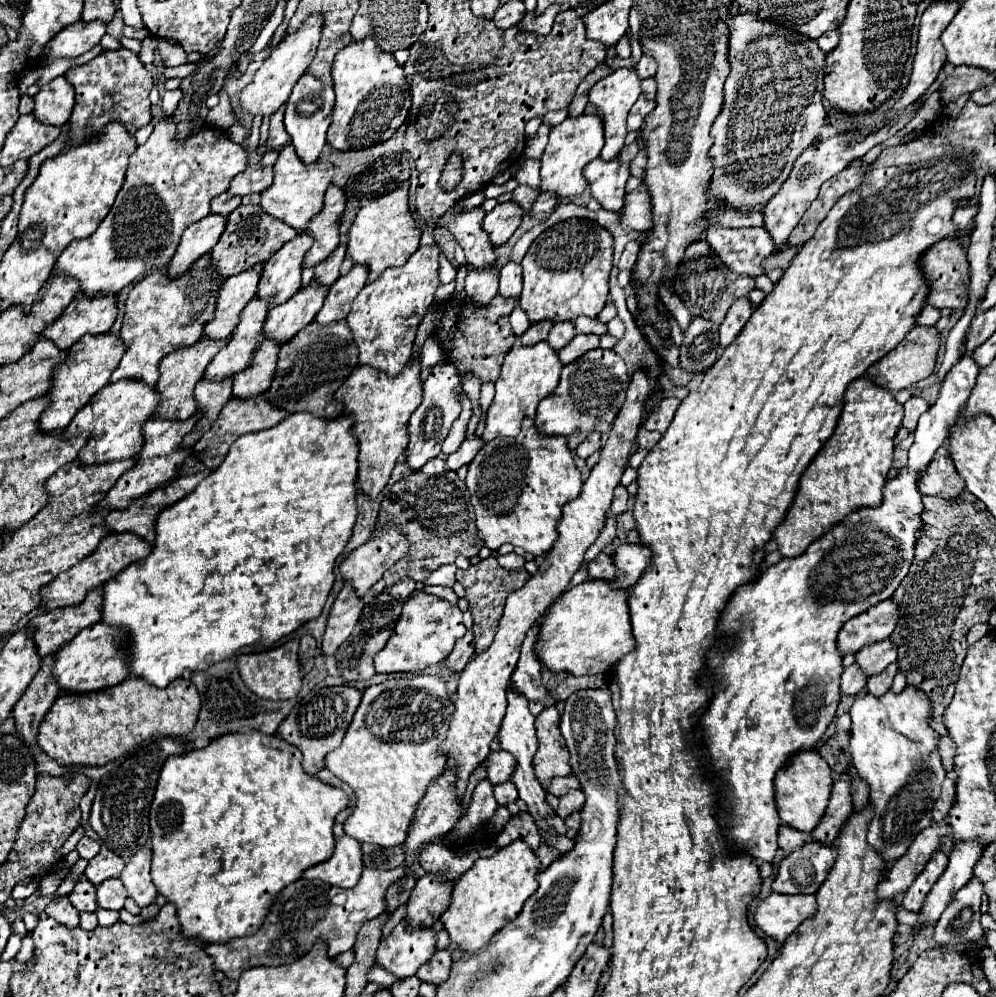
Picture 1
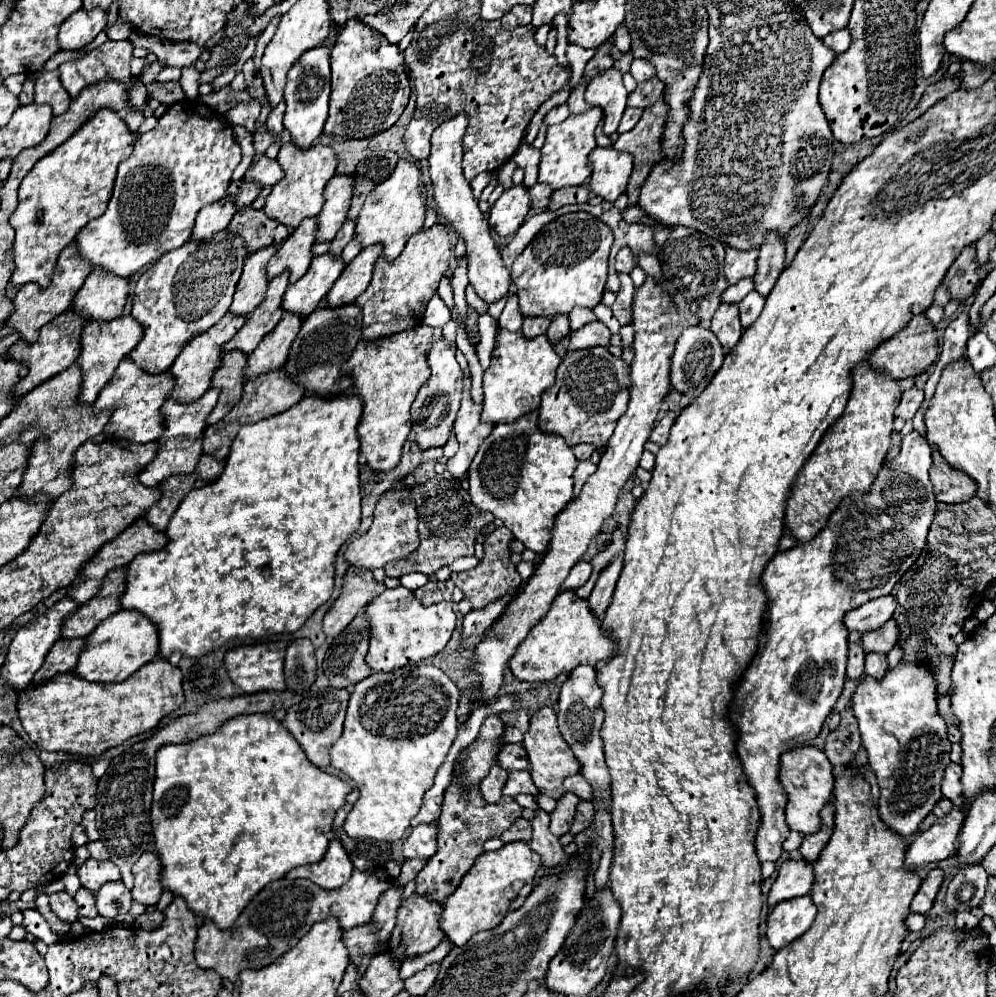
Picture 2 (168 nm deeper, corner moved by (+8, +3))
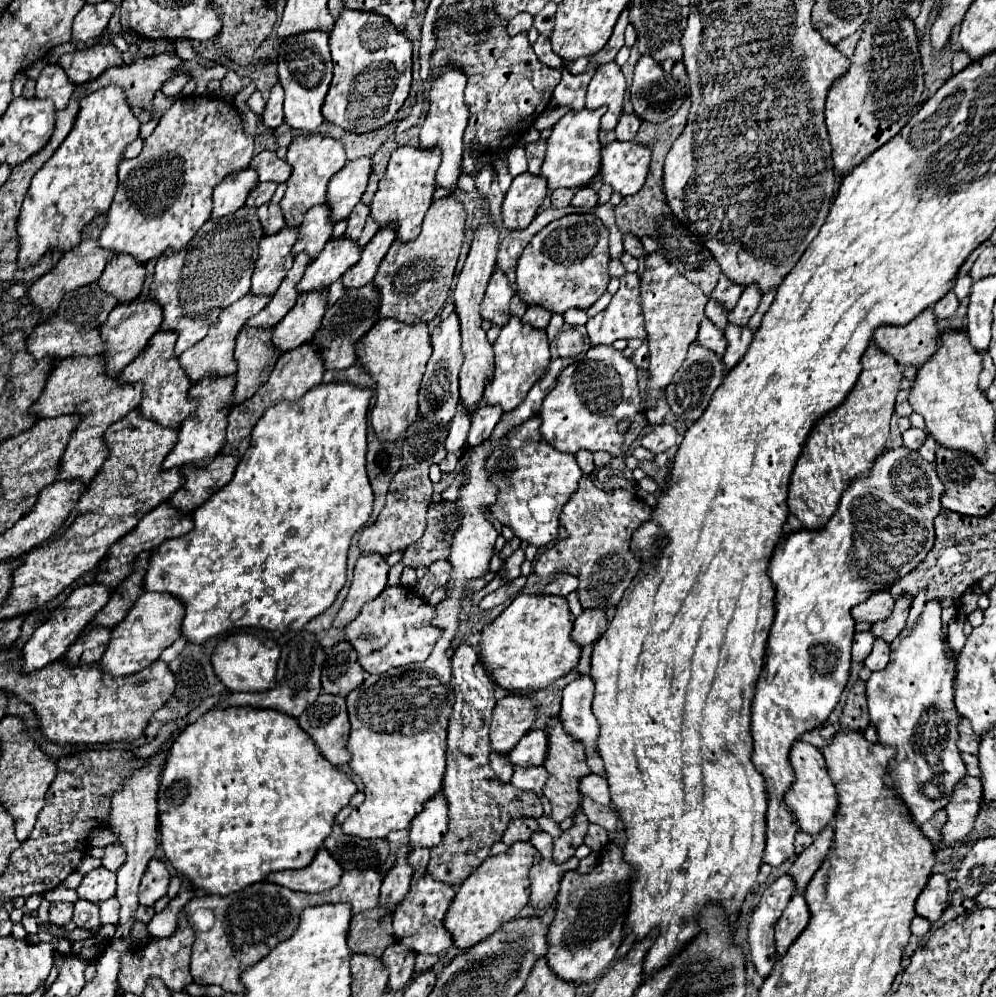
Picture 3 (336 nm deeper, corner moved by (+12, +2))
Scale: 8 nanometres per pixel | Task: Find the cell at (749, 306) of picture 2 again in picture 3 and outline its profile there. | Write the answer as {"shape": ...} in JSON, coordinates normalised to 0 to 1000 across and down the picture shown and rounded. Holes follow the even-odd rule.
{"shape":[[[730,324],[728,328],[728,338],[732,342],[730,352],[726,356],[726,364],[730,370],[734,370],[750,352],[754,340],[756,340],[756,332],[752,330],[752,326],[738,326],[738,324]]]}

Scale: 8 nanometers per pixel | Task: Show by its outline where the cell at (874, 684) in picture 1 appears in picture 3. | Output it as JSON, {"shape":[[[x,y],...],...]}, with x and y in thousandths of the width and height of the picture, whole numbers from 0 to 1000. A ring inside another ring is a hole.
{"shape":[[[881,641],[872,659],[868,661],[868,669],[874,673],[885,673],[893,665],[893,645],[887,641]]]}

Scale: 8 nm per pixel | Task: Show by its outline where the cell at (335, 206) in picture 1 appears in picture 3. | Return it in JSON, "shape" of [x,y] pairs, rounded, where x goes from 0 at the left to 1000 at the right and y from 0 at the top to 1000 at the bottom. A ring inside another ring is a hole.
{"shape":[[[362,157],[350,161],[340,174],[334,176],[328,188],[328,206],[332,212],[332,224],[340,224],[350,218],[354,208],[362,202],[370,180],[372,159]]]}

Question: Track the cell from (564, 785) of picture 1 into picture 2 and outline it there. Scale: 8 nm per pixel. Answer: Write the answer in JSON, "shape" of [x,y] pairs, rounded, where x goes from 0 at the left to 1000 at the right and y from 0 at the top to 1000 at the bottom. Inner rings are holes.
{"shape":[[[577,776],[577,778],[567,780],[565,786],[567,786],[567,792],[569,794],[579,796],[583,802],[595,802],[595,790],[593,790],[593,786],[583,776]]]}

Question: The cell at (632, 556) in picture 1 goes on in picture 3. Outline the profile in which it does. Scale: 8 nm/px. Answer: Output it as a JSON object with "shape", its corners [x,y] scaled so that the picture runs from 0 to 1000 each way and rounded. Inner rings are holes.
{"shape":[[[587,611],[575,629],[575,641],[585,649],[589,645],[597,645],[601,637],[609,631],[609,619],[605,611]]]}

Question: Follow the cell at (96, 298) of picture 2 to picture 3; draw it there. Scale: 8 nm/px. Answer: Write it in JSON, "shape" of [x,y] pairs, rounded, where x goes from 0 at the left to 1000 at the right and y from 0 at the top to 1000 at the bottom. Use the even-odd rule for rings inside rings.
{"shape":[[[113,256],[97,286],[101,288],[101,292],[113,296],[117,300],[117,306],[123,306],[132,304],[142,294],[144,280],[146,268],[142,264],[136,264],[136,260],[132,260],[130,256]]]}

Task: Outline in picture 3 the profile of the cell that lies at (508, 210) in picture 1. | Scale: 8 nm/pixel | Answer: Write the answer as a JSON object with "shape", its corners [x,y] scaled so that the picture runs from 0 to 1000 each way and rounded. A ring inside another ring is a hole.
{"shape":[[[529,174],[517,178],[503,206],[505,226],[509,230],[529,228],[535,222],[539,208],[545,204],[547,196],[549,196],[549,182],[545,178]]]}

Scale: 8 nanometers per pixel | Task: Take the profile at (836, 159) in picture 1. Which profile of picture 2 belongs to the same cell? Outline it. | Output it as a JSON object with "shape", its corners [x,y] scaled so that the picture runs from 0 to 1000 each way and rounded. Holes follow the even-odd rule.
{"shape":[[[772,233],[768,239],[768,245],[762,251],[760,273],[756,279],[758,291],[766,299],[776,291],[786,267],[788,267],[788,245],[784,243],[784,239],[778,233]]]}

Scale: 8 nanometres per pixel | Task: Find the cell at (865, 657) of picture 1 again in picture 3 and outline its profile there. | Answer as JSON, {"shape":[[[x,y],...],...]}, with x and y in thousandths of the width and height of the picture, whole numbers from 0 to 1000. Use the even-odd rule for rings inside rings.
{"shape":[[[905,599],[905,601],[899,605],[897,615],[895,615],[893,621],[874,627],[874,635],[877,635],[877,639],[895,645],[895,643],[905,635],[905,631],[909,629],[909,621],[911,621],[911,617],[913,617],[913,609],[915,609],[913,601]]]}

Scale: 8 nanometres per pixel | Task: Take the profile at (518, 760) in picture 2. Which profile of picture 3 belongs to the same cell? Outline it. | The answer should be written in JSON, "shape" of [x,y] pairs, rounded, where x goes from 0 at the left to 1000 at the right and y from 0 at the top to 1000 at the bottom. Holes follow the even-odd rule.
{"shape":[[[535,731],[523,739],[523,743],[509,755],[509,759],[517,769],[533,769],[543,767],[547,755],[549,755],[549,737],[547,733]]]}

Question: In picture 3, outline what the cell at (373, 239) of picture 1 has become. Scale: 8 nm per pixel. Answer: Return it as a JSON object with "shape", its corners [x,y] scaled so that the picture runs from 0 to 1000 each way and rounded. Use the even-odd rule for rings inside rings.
{"shape":[[[401,147],[395,151],[389,172],[381,182],[381,190],[372,202],[370,218],[379,222],[381,228],[397,226],[399,242],[411,244],[423,234],[425,218],[433,206],[437,194],[437,174],[441,168],[441,151],[425,151],[421,147]]]}

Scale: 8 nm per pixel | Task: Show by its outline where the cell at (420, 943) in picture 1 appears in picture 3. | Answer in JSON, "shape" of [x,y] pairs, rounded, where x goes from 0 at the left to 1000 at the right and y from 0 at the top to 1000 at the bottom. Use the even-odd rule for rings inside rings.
{"shape":[[[425,878],[413,888],[405,906],[395,914],[394,930],[399,943],[421,956],[443,956],[455,948],[451,934],[445,930],[445,920],[451,906],[457,900],[457,892],[449,886],[441,886],[431,878]]]}

